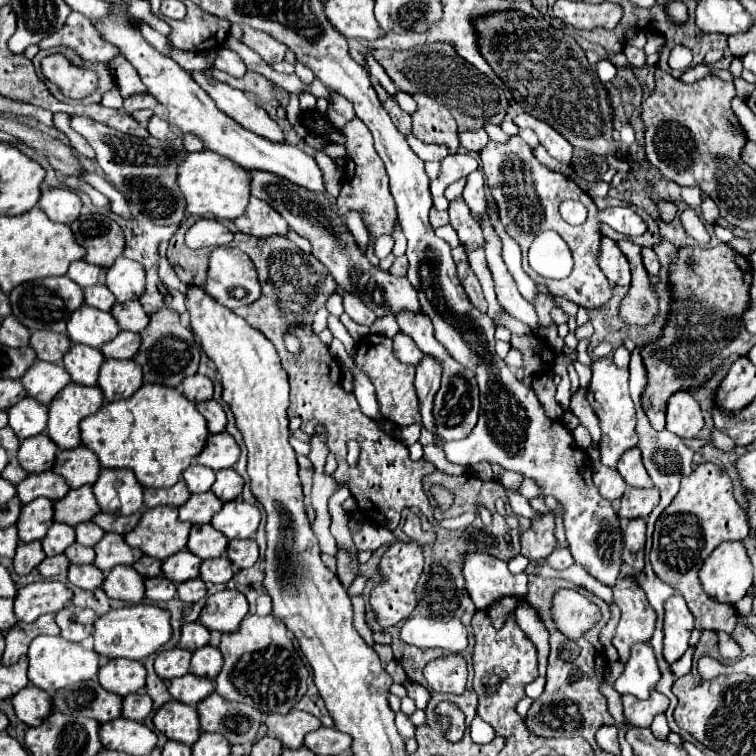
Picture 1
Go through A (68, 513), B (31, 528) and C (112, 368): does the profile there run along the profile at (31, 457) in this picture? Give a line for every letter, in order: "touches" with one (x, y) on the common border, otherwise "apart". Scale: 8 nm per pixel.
A: apart
B: apart
C: apart

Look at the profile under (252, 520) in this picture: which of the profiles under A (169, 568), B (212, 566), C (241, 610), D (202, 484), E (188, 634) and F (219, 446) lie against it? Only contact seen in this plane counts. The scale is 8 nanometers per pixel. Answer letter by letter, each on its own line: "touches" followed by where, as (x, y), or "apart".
A: apart
B: apart
C: apart
D: apart
E: apart
F: apart

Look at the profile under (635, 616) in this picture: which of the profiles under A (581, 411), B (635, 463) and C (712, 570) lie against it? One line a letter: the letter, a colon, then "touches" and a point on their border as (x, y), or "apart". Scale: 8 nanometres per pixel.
A: apart
B: apart
C: apart

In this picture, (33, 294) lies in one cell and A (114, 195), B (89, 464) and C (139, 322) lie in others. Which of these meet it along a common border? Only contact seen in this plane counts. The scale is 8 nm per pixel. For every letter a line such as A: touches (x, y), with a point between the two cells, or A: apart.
A: apart
B: apart
C: apart

